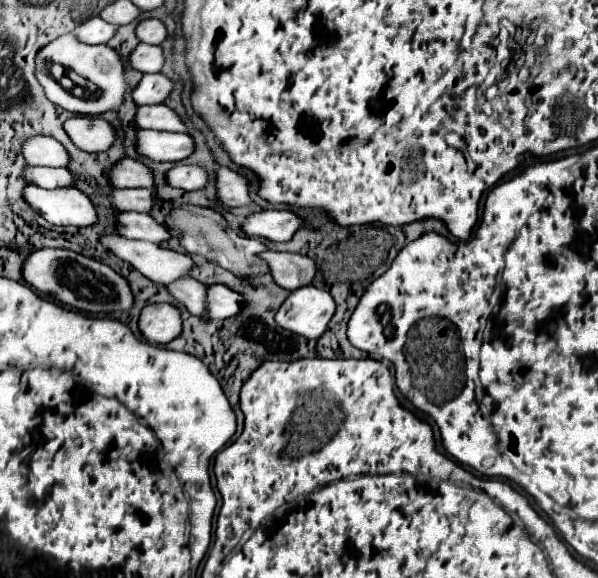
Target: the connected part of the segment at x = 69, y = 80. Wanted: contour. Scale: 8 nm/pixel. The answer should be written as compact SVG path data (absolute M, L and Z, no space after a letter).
M71 34L59 36L35 58L35 78L41 82L45 96L73 112L73 114L101 114L115 110L123 102L125 76L119 54L109 46L89 46L73 38Z

